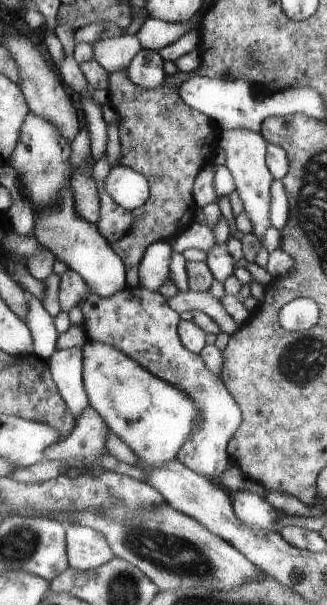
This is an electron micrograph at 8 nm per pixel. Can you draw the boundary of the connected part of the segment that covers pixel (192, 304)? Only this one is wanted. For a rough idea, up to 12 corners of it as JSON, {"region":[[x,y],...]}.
{"region":[[186,291],[167,300],[180,314],[201,310],[231,337],[239,324],[208,291]]}

